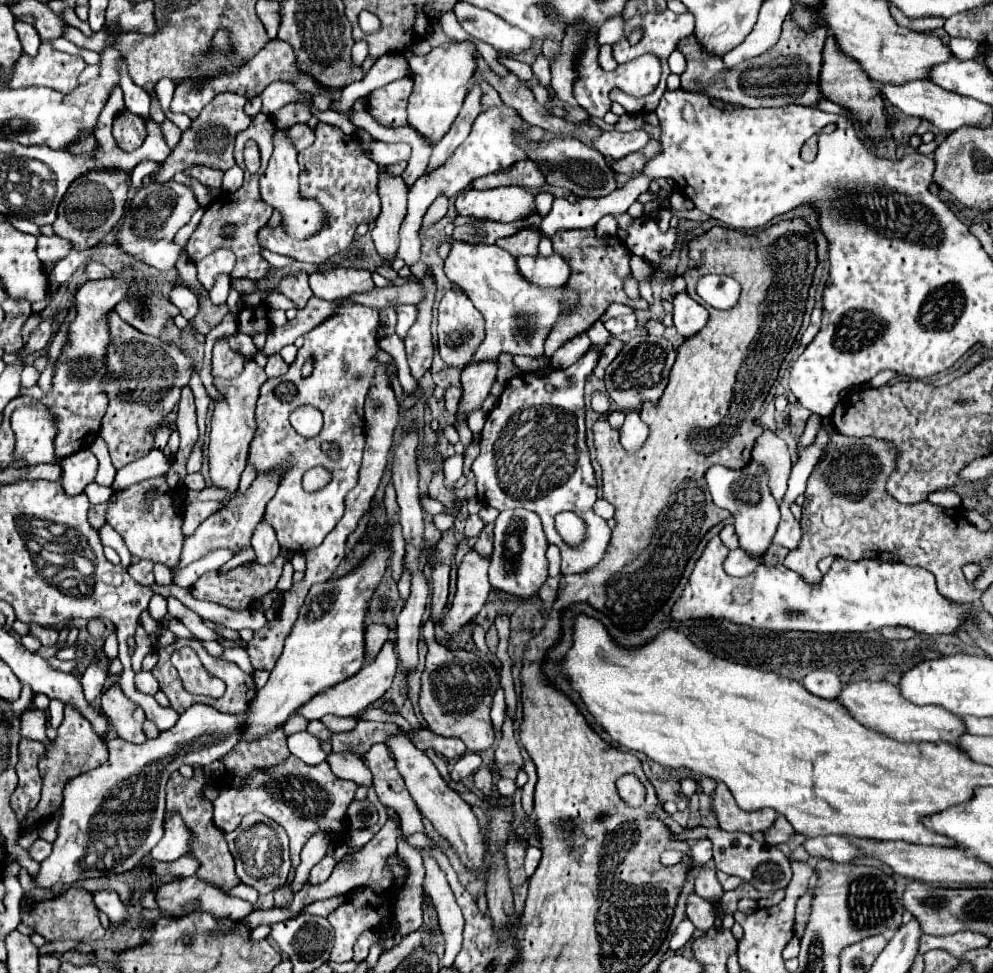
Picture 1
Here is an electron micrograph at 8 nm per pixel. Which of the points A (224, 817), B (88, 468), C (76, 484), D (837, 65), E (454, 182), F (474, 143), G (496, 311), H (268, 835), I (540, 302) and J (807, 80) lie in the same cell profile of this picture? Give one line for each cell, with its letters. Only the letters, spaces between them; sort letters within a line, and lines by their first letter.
A
B C
D
E F
G I
H
J

